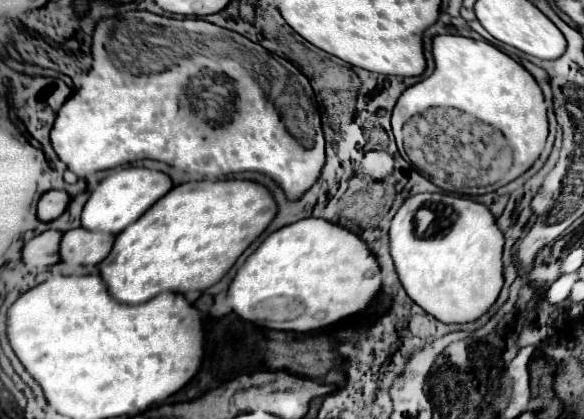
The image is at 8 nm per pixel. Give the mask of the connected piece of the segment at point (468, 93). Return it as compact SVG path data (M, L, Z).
M437 35L433 39L433 57L433 75L405 89L393 109L391 127L397 145L401 147L401 127L409 117L429 107L455 107L483 123L497 127L515 151L515 163L507 175L509 179L501 179L491 189L499 189L523 175L539 159L549 135L547 105L543 99L543 91L533 75L491 43L467 39L461 35Z

